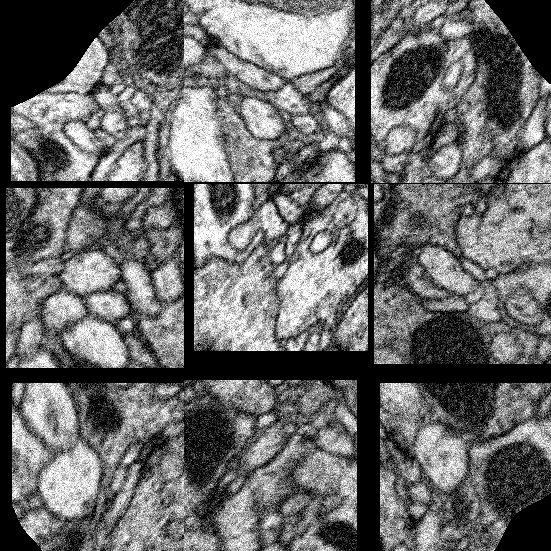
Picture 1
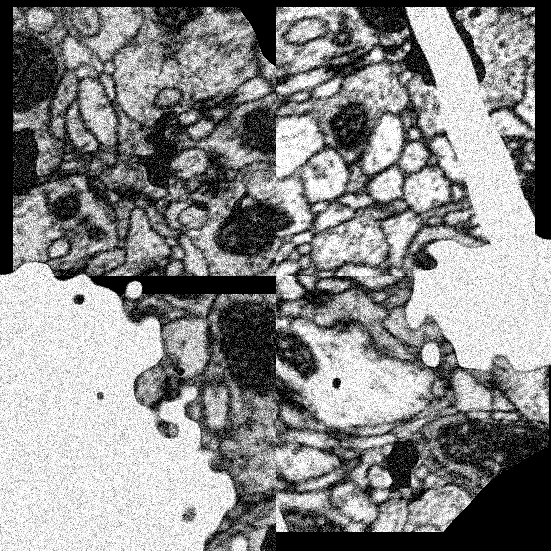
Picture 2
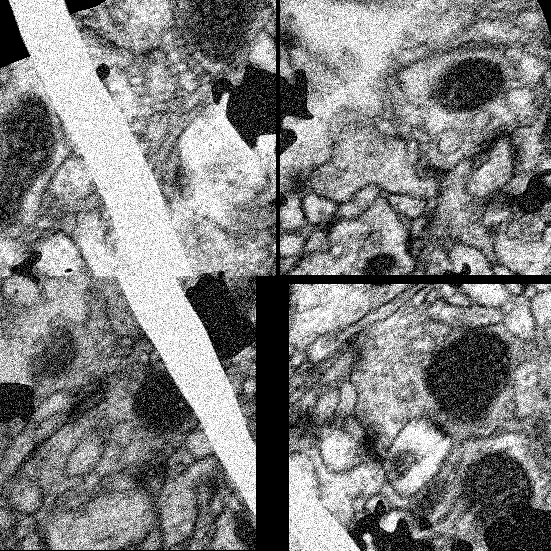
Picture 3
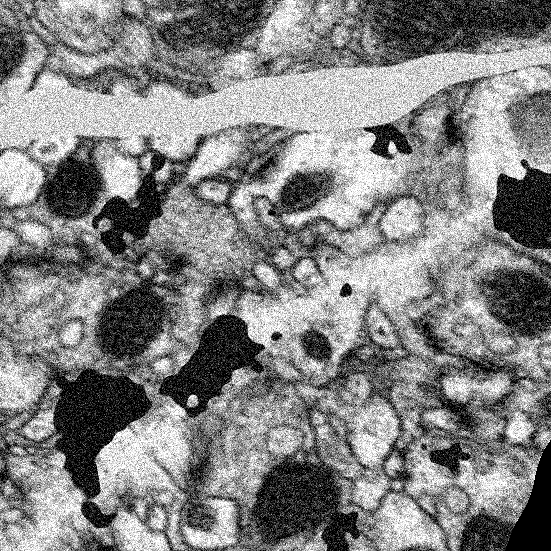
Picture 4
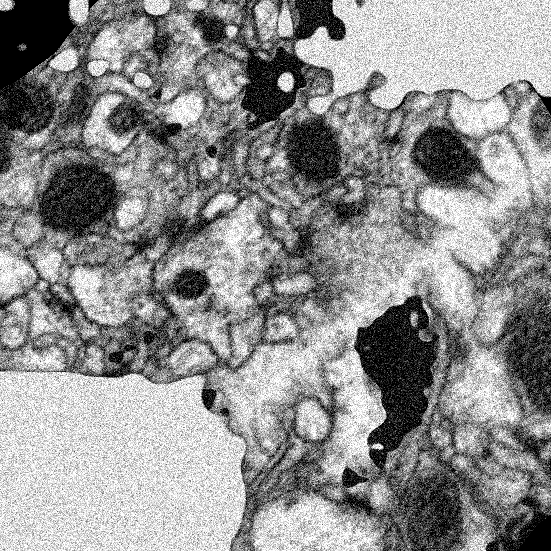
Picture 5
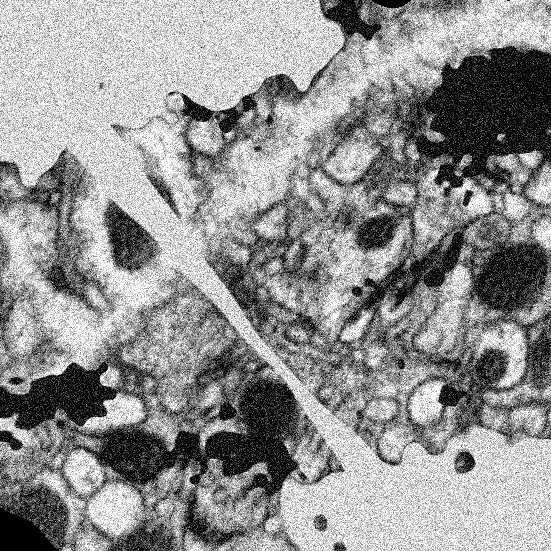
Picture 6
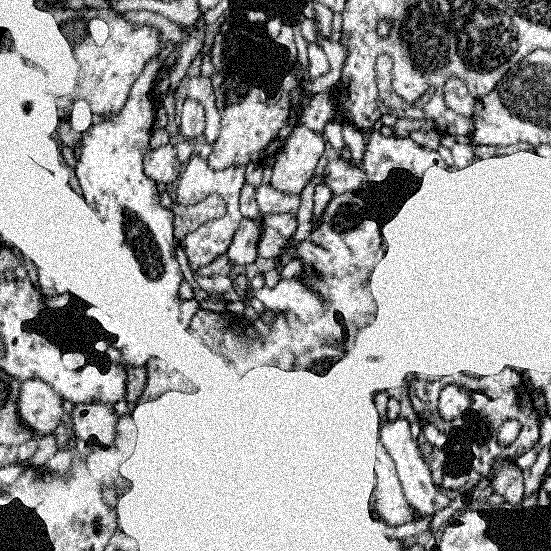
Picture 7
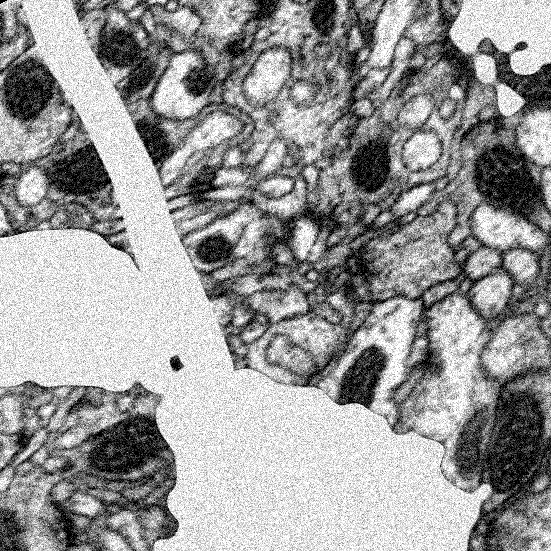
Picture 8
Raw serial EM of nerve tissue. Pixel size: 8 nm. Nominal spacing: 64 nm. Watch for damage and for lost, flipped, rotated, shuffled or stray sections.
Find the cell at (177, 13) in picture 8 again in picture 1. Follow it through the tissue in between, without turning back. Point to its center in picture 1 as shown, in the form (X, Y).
(430, 548)

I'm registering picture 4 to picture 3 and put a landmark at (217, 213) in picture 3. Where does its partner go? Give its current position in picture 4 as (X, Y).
(244, 219)

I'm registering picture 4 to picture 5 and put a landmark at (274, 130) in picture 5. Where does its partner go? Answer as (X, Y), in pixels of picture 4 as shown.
(136, 370)

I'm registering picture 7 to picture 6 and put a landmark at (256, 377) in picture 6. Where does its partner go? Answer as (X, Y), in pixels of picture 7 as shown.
(310, 361)

